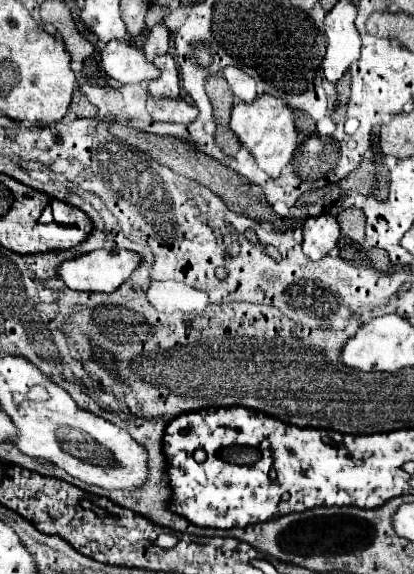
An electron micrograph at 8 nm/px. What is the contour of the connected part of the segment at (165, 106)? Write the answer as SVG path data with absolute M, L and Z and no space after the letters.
M159 98L155 102L155 120L163 122L193 122L197 118L199 110L193 104L187 104L183 98Z

